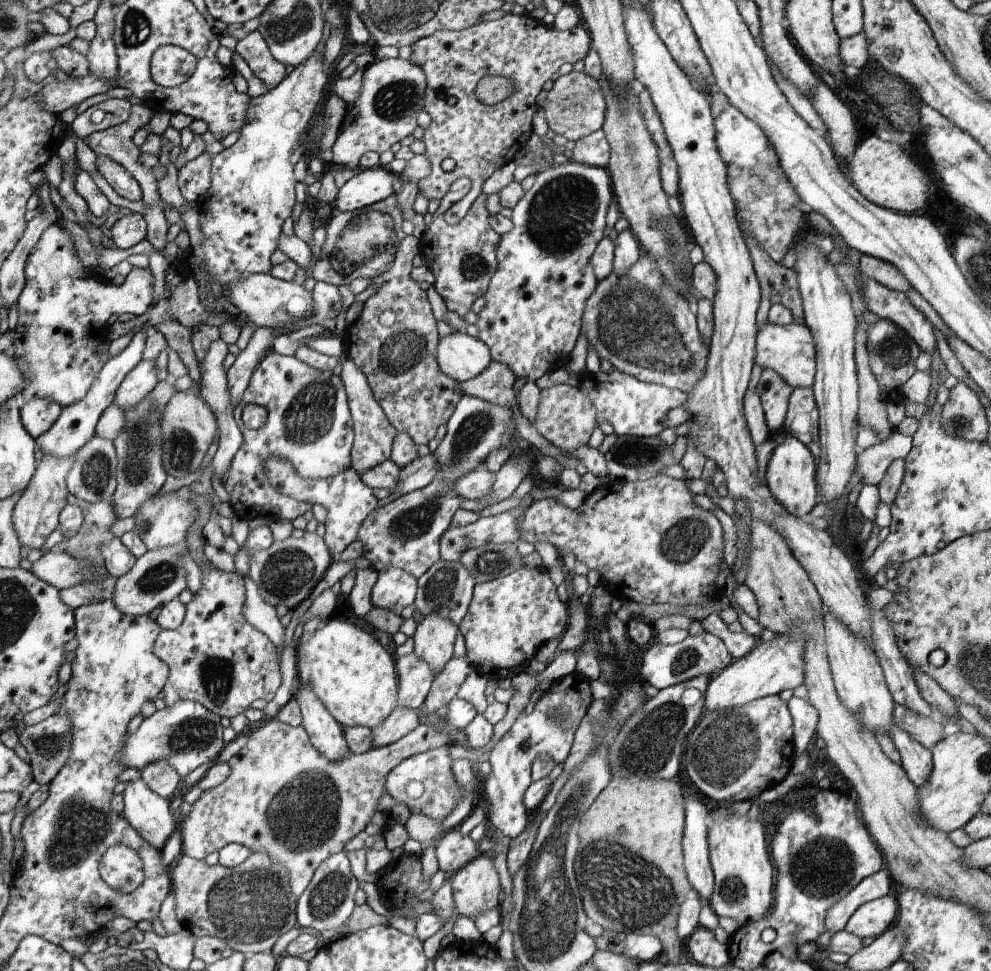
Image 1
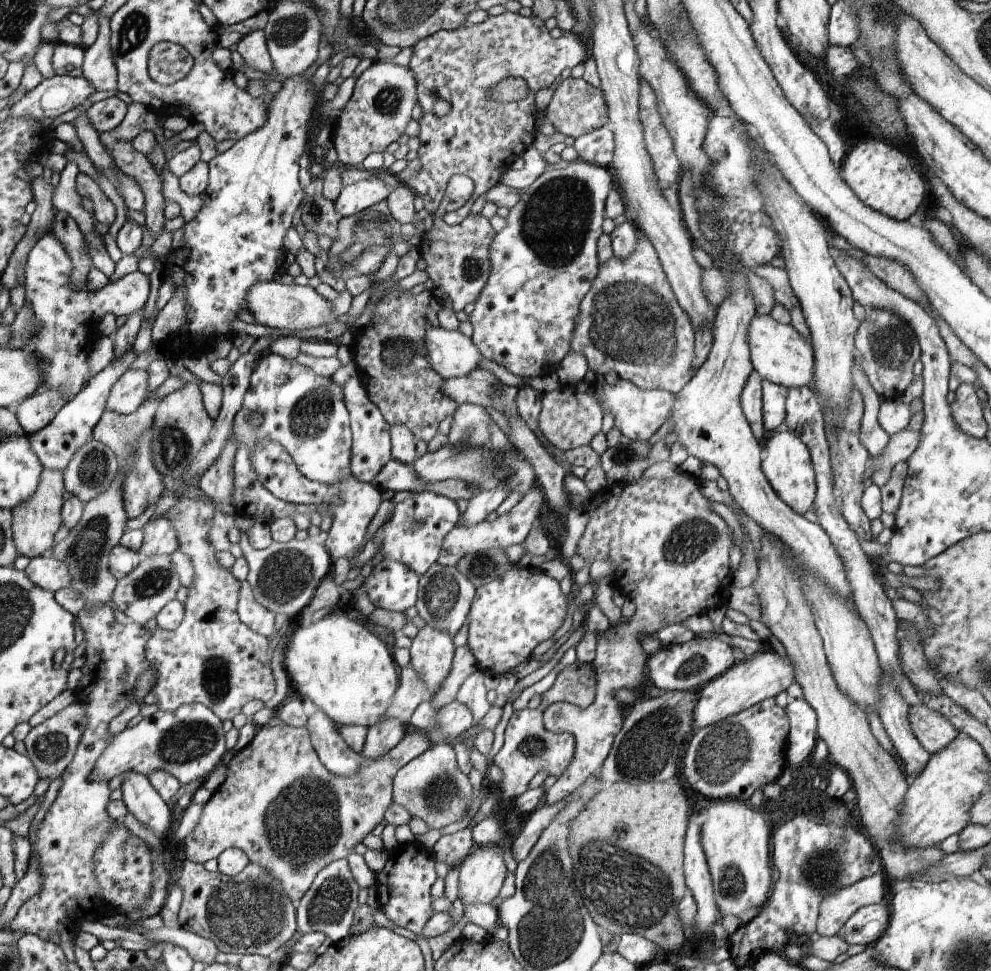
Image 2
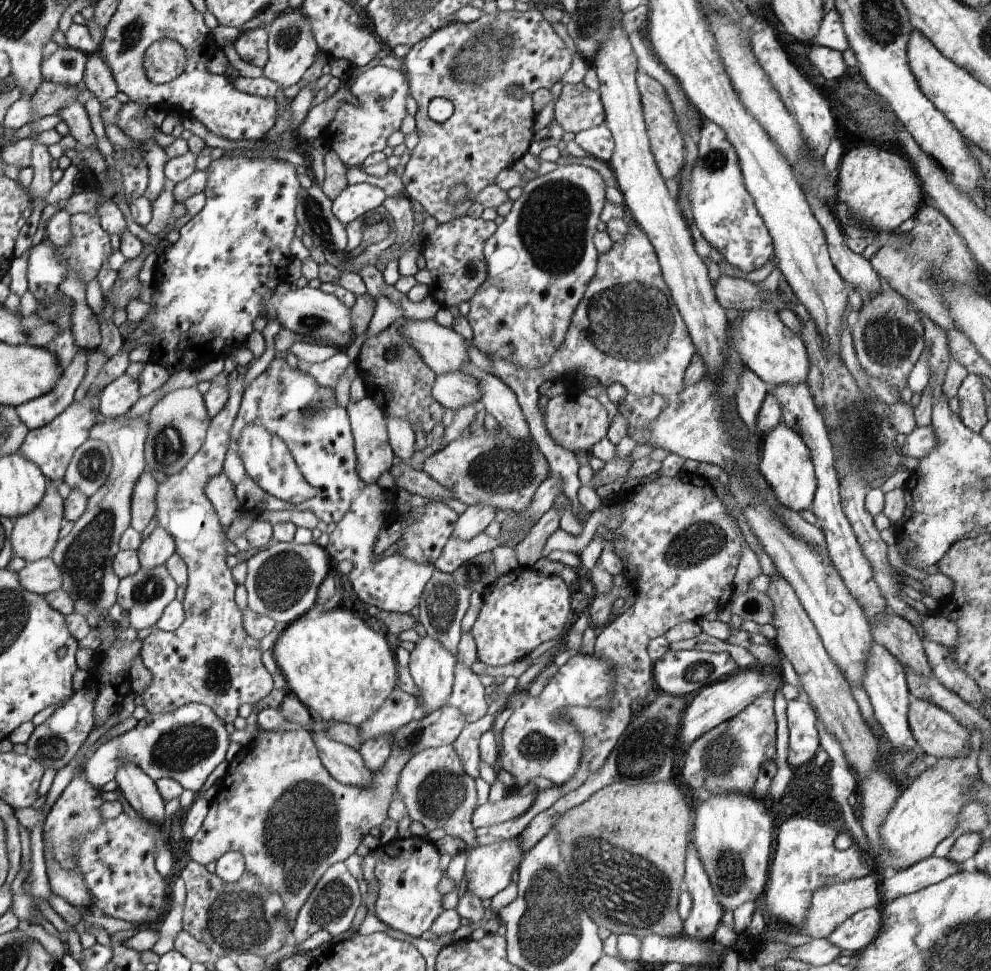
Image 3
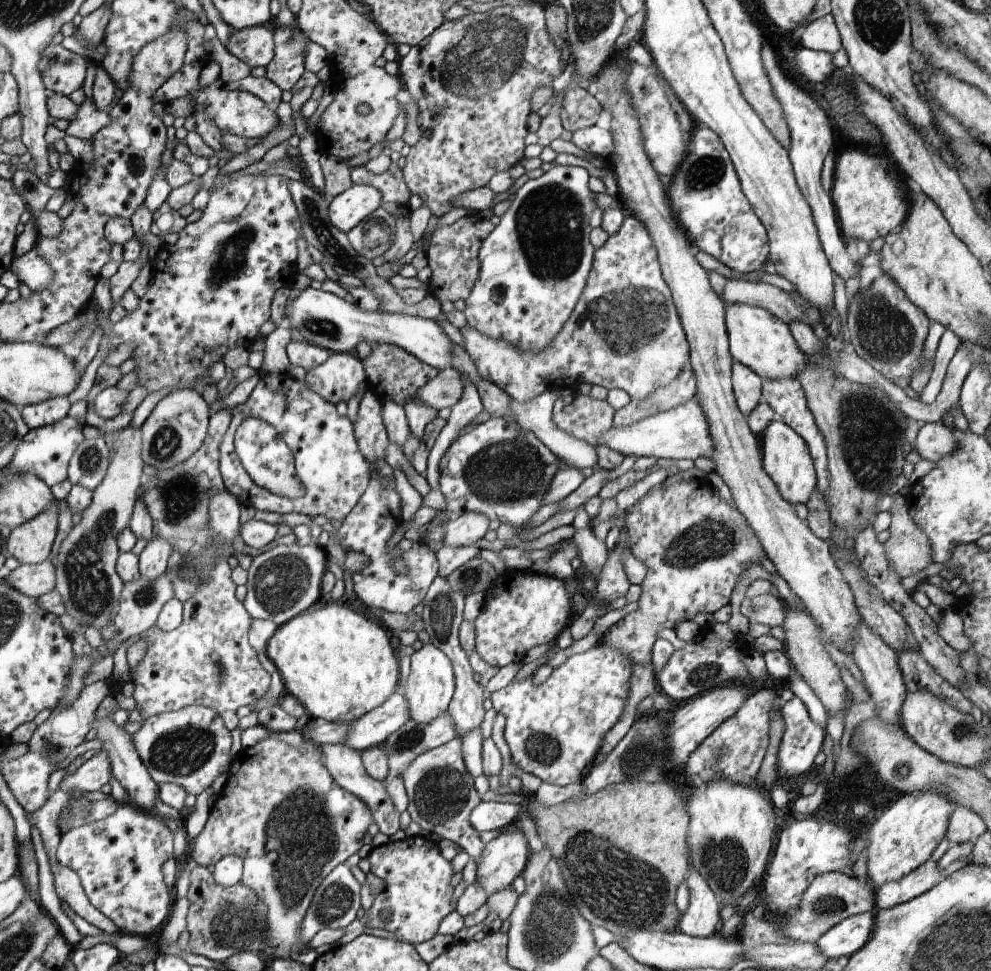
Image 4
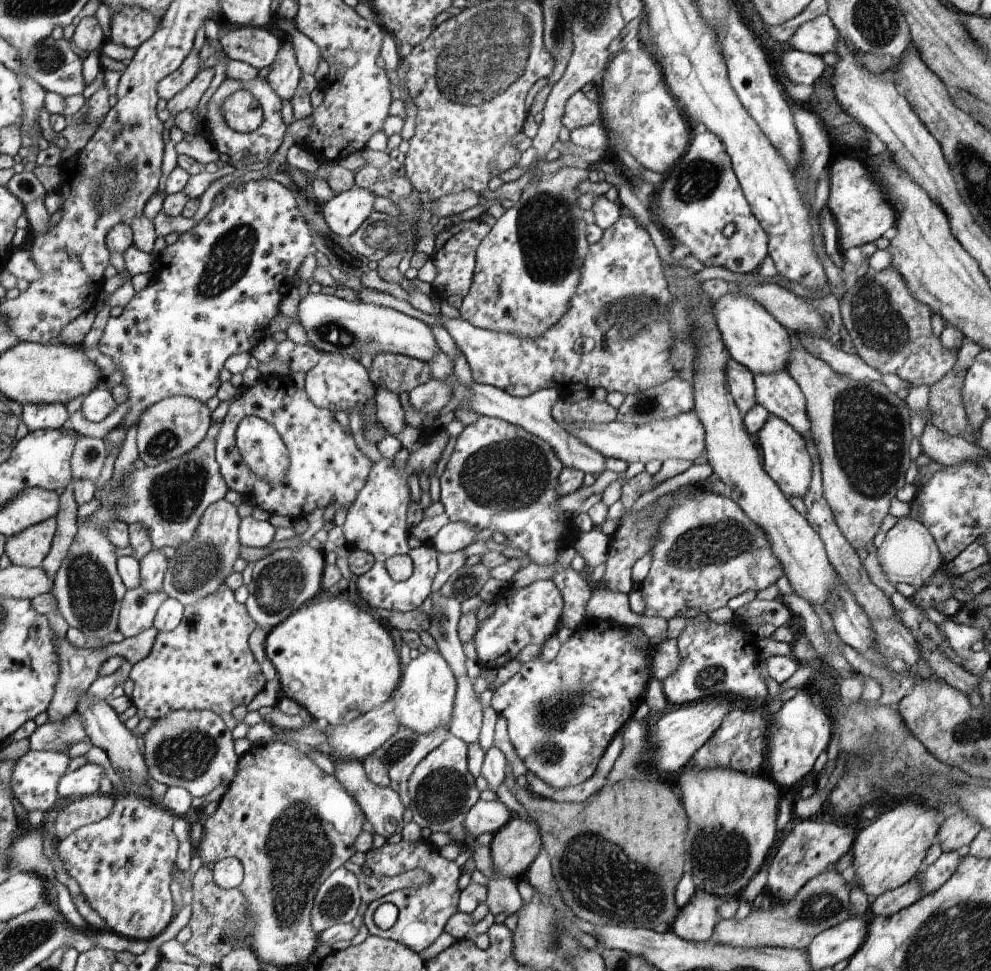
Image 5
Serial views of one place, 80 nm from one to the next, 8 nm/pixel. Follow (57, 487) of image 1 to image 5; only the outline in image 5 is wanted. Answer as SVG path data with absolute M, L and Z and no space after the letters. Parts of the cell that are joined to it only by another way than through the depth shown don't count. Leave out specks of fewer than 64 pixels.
M54 518L34 524L6 540L5 554L14 566L38 567L50 552L54 534L56 534Z

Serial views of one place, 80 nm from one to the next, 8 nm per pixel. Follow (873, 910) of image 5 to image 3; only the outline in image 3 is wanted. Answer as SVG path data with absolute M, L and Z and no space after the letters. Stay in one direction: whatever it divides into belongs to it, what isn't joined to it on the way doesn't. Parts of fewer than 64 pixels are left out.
M932 856L894 874L884 877L880 891L882 901L892 902L899 896L912 894L962 871L962 863L946 857Z

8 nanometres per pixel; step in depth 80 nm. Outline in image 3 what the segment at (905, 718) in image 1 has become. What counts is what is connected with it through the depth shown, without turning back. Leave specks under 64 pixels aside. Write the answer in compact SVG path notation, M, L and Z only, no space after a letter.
M909 695L908 722L913 737L920 750L935 761L948 757L959 757L969 753L970 730L962 726L948 711L942 710L934 703L924 699L917 699Z

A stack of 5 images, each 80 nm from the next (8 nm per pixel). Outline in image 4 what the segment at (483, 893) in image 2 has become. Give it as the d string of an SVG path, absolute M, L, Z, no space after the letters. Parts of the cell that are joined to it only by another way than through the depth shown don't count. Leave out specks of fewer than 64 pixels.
M515 823L484 846L484 854L476 862L476 880L488 897L510 886L524 872L532 851L526 835Z

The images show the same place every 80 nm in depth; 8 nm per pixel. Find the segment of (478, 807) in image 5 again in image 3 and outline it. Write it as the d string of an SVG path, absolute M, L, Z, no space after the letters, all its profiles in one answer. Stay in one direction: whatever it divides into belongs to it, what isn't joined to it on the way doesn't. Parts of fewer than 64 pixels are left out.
M535 794L504 796L499 802L486 803L474 810L471 816L471 825L477 829L488 825L500 824L524 814L536 800Z

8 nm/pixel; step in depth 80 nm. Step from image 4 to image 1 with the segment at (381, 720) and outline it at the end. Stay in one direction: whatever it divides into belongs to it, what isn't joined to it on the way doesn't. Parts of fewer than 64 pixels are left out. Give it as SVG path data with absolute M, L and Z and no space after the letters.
M414 651L399 658L398 669L400 707L416 710L431 692L436 672Z

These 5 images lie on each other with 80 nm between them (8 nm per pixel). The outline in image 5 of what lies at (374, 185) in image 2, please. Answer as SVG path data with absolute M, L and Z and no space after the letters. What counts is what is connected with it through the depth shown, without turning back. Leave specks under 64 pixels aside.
M353 187L320 207L328 228L348 239L374 211L374 194L363 187Z

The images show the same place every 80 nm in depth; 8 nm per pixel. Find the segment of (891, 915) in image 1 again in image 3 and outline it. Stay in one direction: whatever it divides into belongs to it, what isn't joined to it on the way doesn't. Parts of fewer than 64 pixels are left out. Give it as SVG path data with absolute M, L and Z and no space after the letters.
M876 907L859 910L838 925L827 939L841 950L852 950L858 954L877 937L882 917Z

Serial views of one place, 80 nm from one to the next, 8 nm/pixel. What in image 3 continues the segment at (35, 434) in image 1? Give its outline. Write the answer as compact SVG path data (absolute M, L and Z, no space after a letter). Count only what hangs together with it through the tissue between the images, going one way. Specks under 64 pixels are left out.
M80 350L68 368L62 370L62 380L50 393L15 407L21 421L29 430L39 429L50 424L61 412L64 412L74 400L75 390L84 378L87 358L90 350Z

